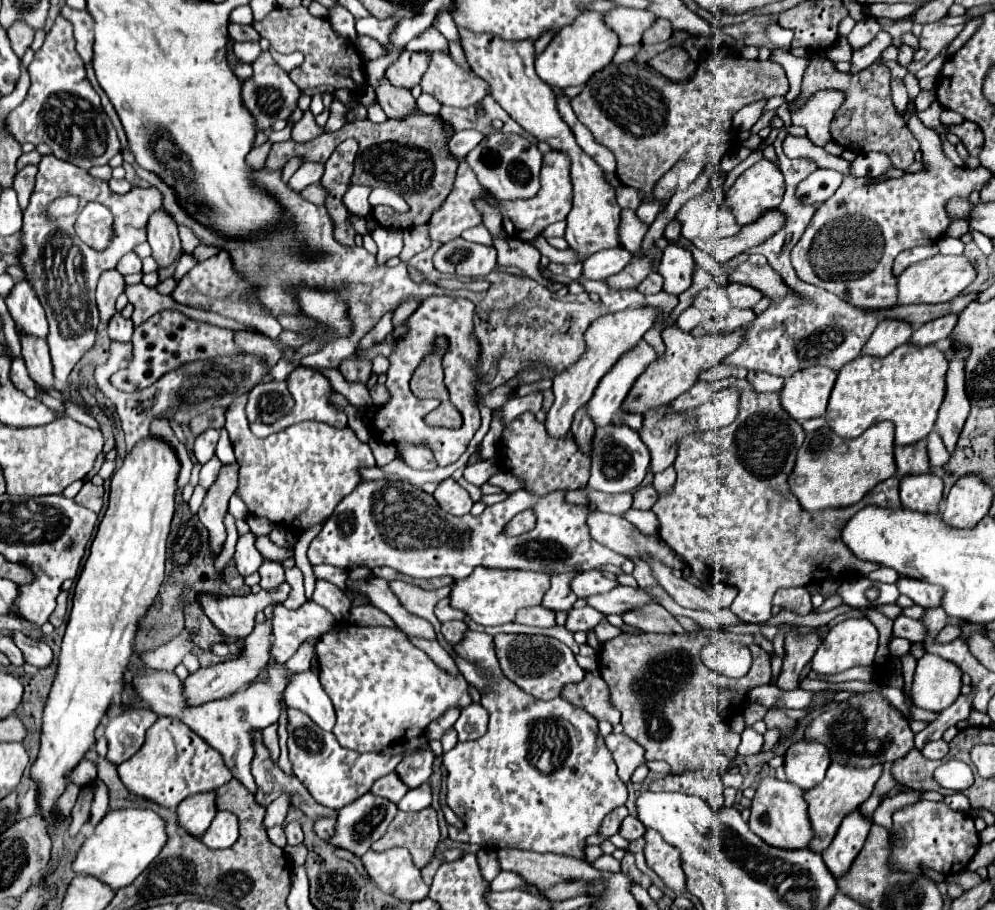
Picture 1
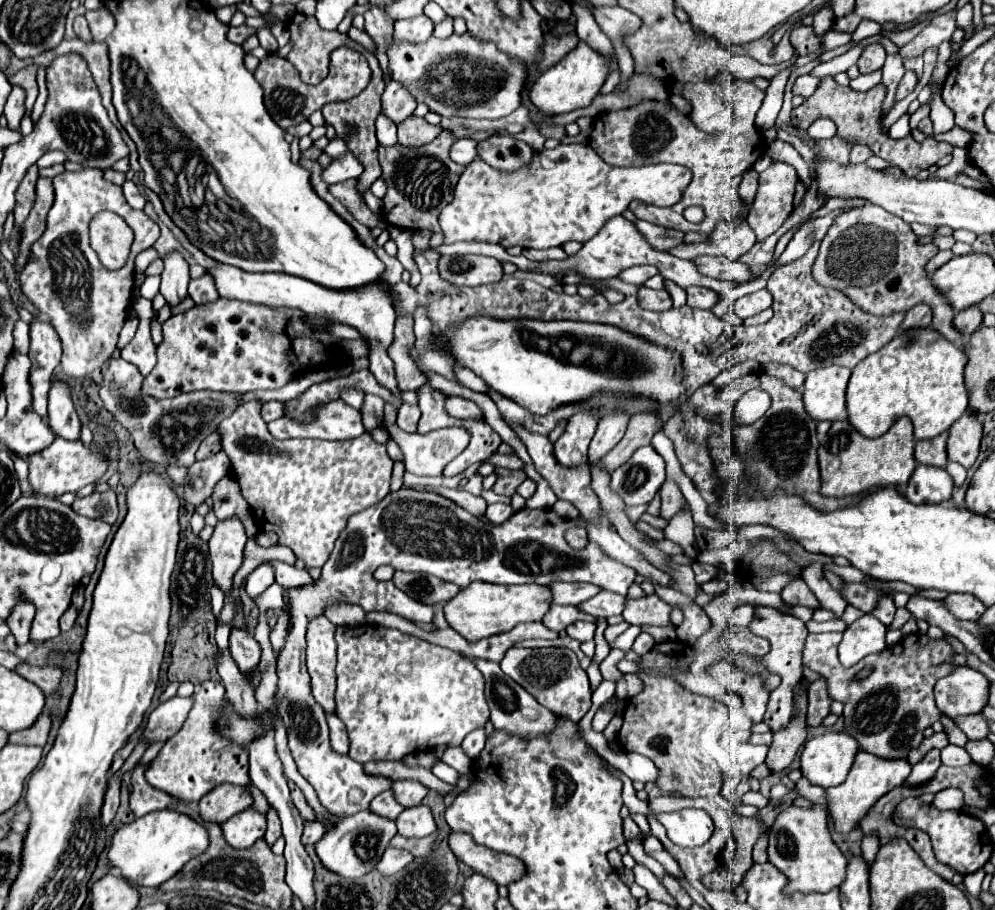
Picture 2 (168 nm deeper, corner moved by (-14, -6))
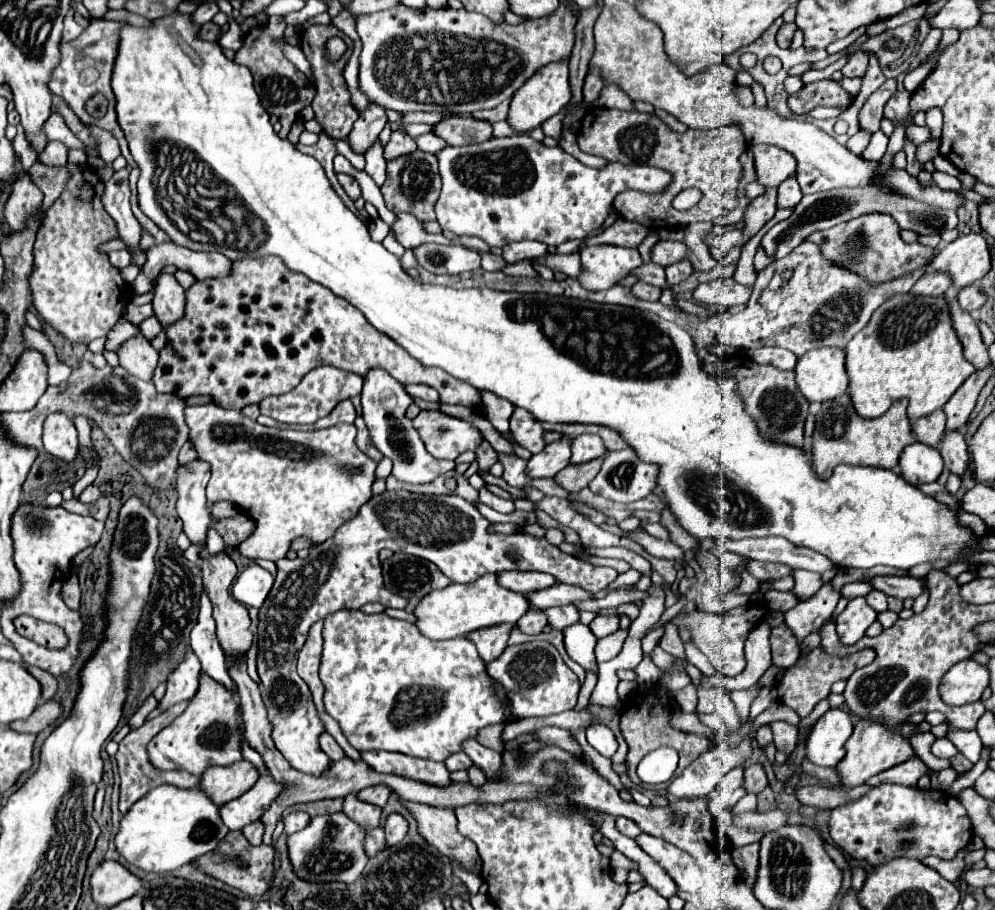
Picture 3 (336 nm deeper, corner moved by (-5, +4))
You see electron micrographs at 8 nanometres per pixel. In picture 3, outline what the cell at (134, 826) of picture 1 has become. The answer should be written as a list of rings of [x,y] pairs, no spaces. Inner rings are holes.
[[[165,783],[131,805],[121,819],[115,845],[117,851],[139,869],[167,873],[215,851],[227,833],[229,829],[221,821],[219,807],[201,789],[177,789]]]

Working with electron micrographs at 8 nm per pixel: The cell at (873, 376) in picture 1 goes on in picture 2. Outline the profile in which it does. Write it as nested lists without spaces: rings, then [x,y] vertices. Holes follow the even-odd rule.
[[[932,329],[898,333],[886,347],[860,361],[846,389],[850,425],[864,437],[884,435],[900,417],[910,417],[916,441],[934,439],[968,411],[964,387],[966,355]]]

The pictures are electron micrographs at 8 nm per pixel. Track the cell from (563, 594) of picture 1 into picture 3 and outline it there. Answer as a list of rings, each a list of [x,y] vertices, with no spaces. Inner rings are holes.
[[[529,611],[525,613],[519,623],[517,623],[517,629],[521,633],[527,633],[527,635],[539,635],[543,631],[543,615],[541,613],[535,613],[535,611]]]

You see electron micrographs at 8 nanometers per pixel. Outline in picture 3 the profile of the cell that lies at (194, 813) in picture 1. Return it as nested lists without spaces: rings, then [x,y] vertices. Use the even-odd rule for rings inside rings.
[[[239,761],[227,767],[211,767],[203,773],[199,789],[215,801],[215,805],[225,805],[231,799],[237,799],[245,791],[249,791],[259,779],[259,771],[249,761]]]

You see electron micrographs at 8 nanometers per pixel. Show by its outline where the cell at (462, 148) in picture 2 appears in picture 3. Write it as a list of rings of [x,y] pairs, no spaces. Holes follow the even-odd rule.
[[[433,133],[419,135],[415,143],[417,143],[417,149],[425,153],[437,153],[439,149],[443,149],[443,141],[439,141],[439,137],[433,137]]]

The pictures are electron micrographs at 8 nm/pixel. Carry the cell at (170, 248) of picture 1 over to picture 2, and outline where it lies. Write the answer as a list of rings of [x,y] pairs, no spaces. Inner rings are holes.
[[[180,251],[166,253],[160,293],[166,297],[170,305],[178,305],[186,297],[188,281],[190,281],[190,271],[184,255]]]

